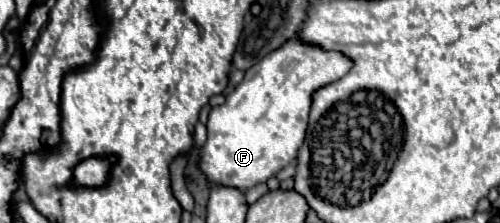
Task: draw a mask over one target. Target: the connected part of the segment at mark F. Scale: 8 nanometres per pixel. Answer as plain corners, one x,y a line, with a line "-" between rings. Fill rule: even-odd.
289,39
289,43
281,47
281,51
273,51
273,55
261,59
257,67
251,67
245,73
243,81
233,89
233,93
227,95
225,105
213,107
209,113
207,141
199,149
199,171
207,177
207,183
247,191
253,185
265,183
267,179
275,177
295,159
299,147
303,145
313,91
341,79
349,69
351,63
349,59
345,59
345,55
335,51
321,51
319,47
309,47
299,39

